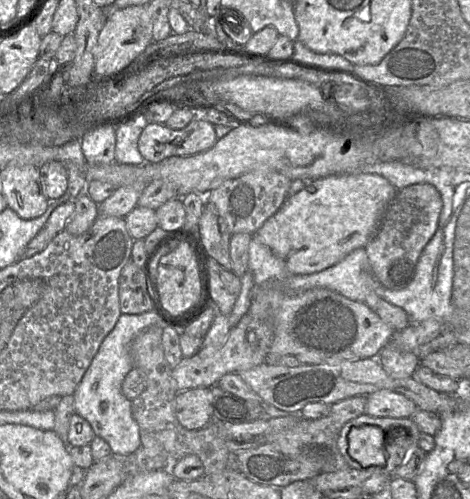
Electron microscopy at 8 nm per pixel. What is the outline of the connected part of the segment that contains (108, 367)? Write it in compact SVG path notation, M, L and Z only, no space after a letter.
M153 307L151 311L141 314L121 313L114 328L102 341L73 394L74 412L90 423L95 435L103 438L109 444L112 454L118 457L127 457L141 447L140 430L132 415L131 401L121 390L126 375L134 368L130 345L143 329L162 324Z

